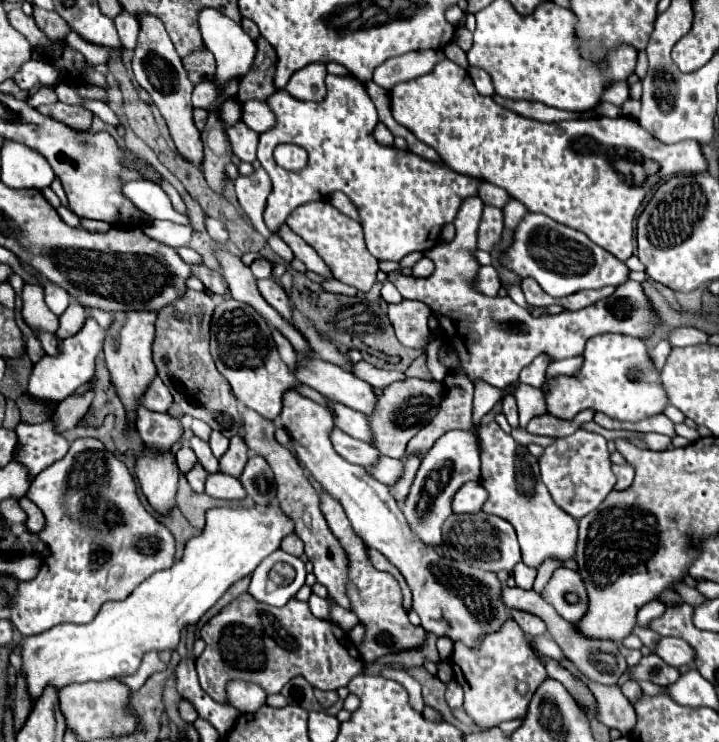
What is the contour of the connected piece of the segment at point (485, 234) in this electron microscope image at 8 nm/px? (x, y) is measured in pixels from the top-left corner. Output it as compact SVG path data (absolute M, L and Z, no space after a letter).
M485 205L483 217L477 229L477 247L483 251L491 251L495 245L499 245L501 231L503 231L503 213L497 207Z

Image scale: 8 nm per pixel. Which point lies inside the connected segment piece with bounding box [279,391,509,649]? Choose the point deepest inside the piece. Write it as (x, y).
(462, 603)

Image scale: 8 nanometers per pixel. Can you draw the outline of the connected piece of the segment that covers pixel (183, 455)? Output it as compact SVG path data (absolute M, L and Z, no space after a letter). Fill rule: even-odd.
M183 445L175 453L175 457L177 457L177 465L179 465L179 471L181 473L187 473L187 469L191 469L191 465L197 463L197 457L195 457L195 453L191 453L191 447L189 445Z

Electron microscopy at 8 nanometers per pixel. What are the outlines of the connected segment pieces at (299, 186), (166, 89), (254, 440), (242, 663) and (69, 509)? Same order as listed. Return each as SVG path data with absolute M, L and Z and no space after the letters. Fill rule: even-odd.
M327 75L327 97L319 103L299 101L295 97L291 99L291 95L285 93L285 89L273 93L267 99L267 103L277 117L277 125L271 131L261 135L257 159L273 181L273 193L269 195L267 209L265 209L265 221L271 233L277 233L277 229L283 225L287 215L299 205L309 203L309 201L327 199L333 191L343 191L355 203L363 219L363 229L367 235L367 249L371 249L371 255L379 261L401 261L405 255L413 251L423 253L435 247L435 241L439 239L443 225L453 223L461 201L465 197L477 195L479 179L459 175L447 169L447 165L431 165L429 161L413 155L411 151L401 151L395 147L379 145L373 136L373 130L379 121L377 110L371 97L367 95L363 83L357 81L355 77ZM283 141L299 145L307 151L309 155L307 167L303 167L301 171L287 171L275 163L273 149L281 145Z
M151 13L139 15L139 39L137 47L133 49L133 61L135 61L135 71L133 71L135 79L151 95L151 101L161 111L177 151L191 163L199 165L203 161L203 143L201 143L201 133L193 125L193 105L191 105L193 83L189 81L181 57L177 55L163 23Z
M243 407L241 413L243 413L243 439L245 439L247 447L253 453L261 455L269 463L269 467L273 469L275 481L277 481L279 505L281 505L283 511L289 511L291 517L295 517L295 533L305 543L305 555L313 563L313 573L315 573L317 581L327 587L329 597L337 605L341 605L343 609L351 609L351 603L349 603L349 597L347 597L349 559L347 559L347 553L345 553L343 545L331 533L331 529L329 529L329 525L327 525L327 521L325 521L325 517L323 517L323 513L319 509L319 495L317 495L317 491L313 489L313 485L305 477L301 465L293 457L293 453L287 447L283 447L283 445L279 445L275 441L275 437L273 437L275 423L265 419L265 417L259 417L259 413L251 411L249 407Z
M243 593L201 629L201 639L205 641L205 651L197 659L199 685L209 697L213 697L219 703L225 703L225 683L231 679L257 683L269 695L273 695L279 693L285 687L285 683L291 681L295 675L303 675L315 689L337 691L339 687L347 687L351 677L365 673L361 655L355 655L355 645L349 639L349 635L335 623L313 617L309 605L297 599L291 599L285 607L269 607L261 601L255 601L249 593Z
M75 439L67 451L67 455L57 461L55 465L47 467L43 473L39 473L33 481L33 485L29 487L27 491L27 497L43 511L45 519L47 519L47 525L45 529L39 533L39 537L47 543L47 547L51 549L51 555L43 559L41 563L41 571L35 579L31 581L21 581L17 585L17 595L15 595L15 601L13 601L13 607L11 607L11 621L15 623L15 627L21 631L21 635L39 635L59 623L89 623L93 621L93 617L99 613L101 605L107 603L107 601L123 601L129 597L129 593L133 593L135 587L139 587L145 579L149 579L153 573L161 571L161 569L169 569L173 565L173 555L175 555L175 539L173 535L169 533L169 529L159 523L139 501L137 493L135 493L135 481L131 477L131 473L127 471L125 463L121 463L113 453L109 453L105 449L105 445L99 441L99 439Z

